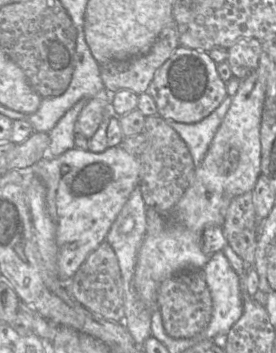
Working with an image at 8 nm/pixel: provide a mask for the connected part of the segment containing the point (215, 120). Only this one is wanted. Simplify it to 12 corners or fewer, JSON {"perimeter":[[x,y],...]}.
{"perimeter":[[232,97],[199,122],[166,120],[185,142],[195,168],[203,160]]}

